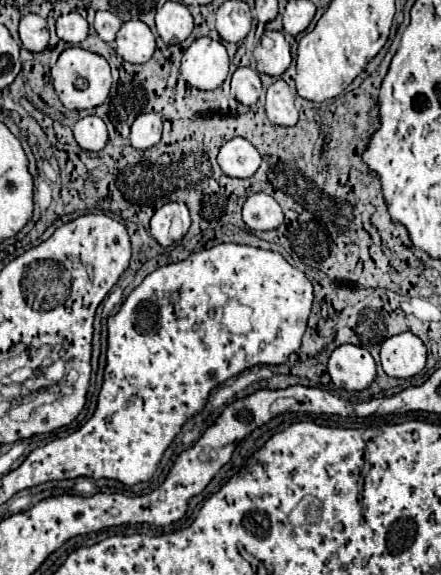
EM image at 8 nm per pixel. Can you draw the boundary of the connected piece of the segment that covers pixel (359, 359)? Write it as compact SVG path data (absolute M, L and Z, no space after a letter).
M343 344L333 350L327 372L339 388L365 390L375 378L375 362L365 348Z

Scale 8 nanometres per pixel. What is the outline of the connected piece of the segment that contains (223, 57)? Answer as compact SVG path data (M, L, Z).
M211 38L195 40L181 58L181 76L199 90L215 90L229 72L229 56L221 42Z

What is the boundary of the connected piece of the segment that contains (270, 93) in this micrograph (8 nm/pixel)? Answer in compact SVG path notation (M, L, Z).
M277 80L267 88L265 112L271 124L295 126L299 120L299 110L295 108L295 96L285 80Z

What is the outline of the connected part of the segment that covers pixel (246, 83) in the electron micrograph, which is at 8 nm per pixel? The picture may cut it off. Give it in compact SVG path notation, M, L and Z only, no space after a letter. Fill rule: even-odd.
M237 68L231 78L231 94L245 106L253 106L259 100L263 86L259 74L251 68Z

